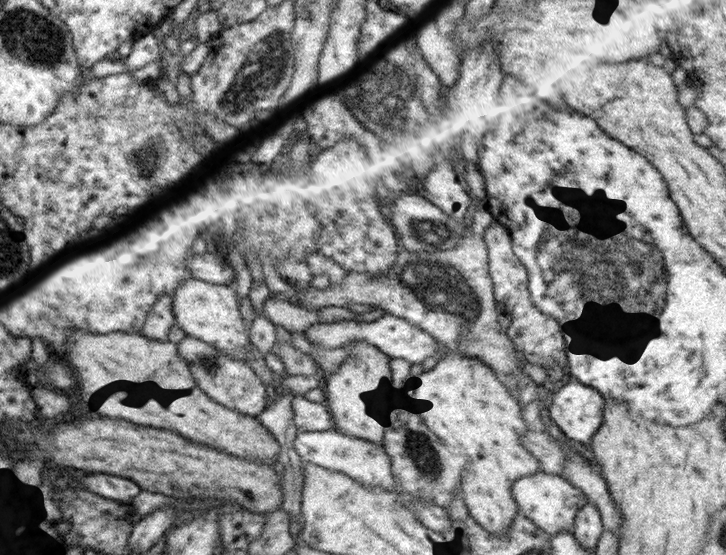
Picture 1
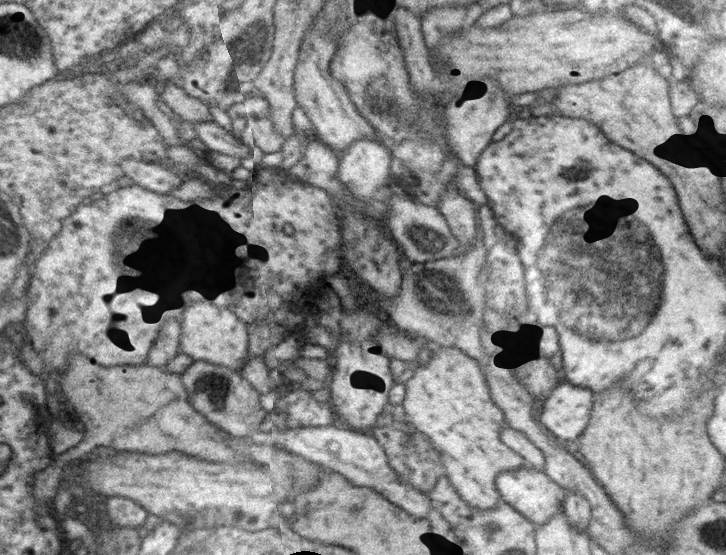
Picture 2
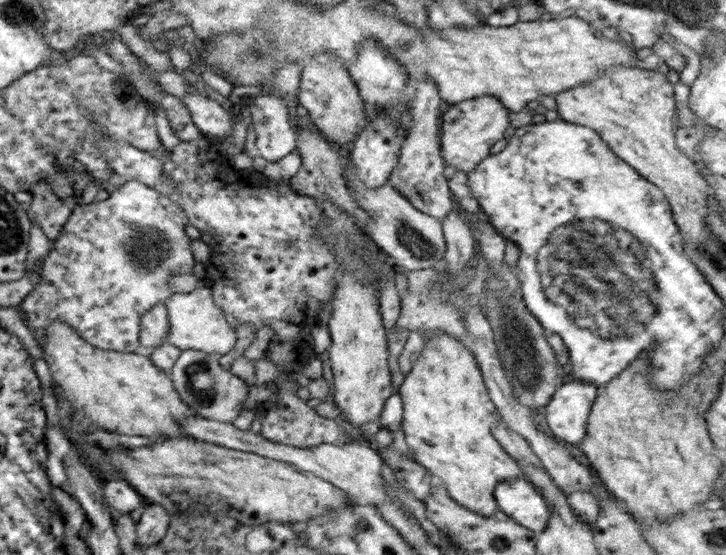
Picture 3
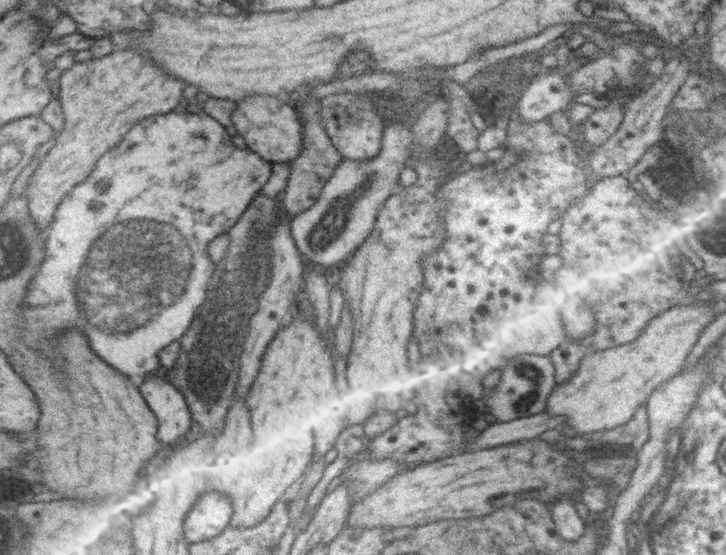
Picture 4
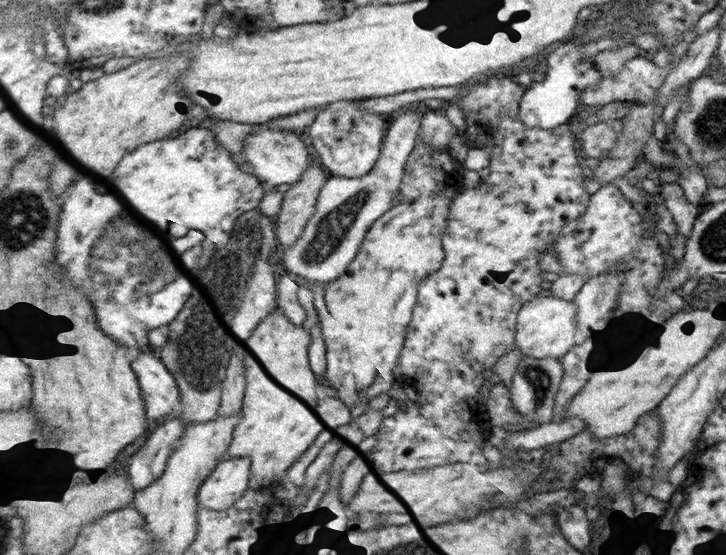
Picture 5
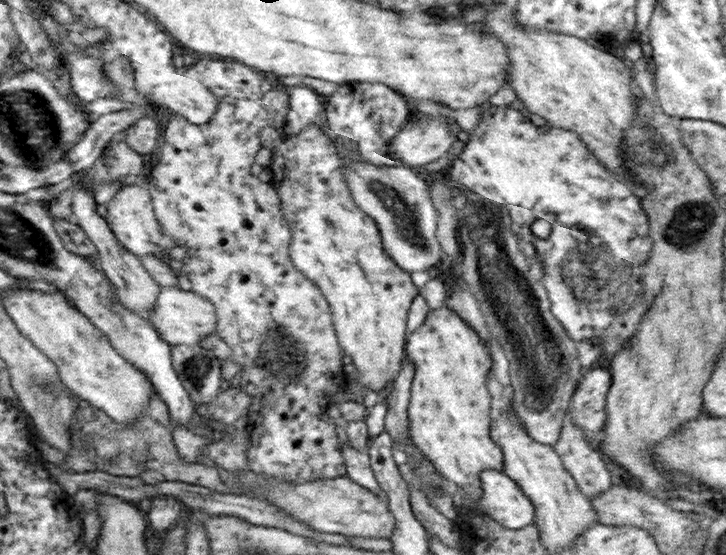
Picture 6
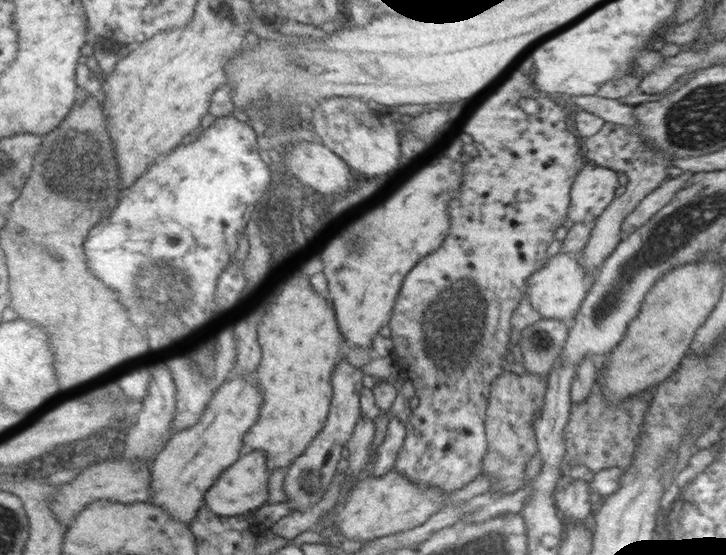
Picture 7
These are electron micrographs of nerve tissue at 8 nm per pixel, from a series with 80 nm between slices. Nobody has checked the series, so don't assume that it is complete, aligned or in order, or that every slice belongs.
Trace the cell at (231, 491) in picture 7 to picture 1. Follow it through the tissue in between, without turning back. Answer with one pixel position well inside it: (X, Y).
(546, 499)

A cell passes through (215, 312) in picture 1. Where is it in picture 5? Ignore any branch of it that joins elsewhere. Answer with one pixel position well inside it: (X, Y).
(545, 327)

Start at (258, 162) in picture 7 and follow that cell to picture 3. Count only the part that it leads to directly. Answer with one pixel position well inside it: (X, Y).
(601, 263)

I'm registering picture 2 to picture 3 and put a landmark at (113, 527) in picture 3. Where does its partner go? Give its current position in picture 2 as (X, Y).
(119, 540)

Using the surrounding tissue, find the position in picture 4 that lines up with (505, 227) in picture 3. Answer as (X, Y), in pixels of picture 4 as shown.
(227, 221)

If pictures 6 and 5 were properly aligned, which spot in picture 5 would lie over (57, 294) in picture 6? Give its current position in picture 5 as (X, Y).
(686, 297)

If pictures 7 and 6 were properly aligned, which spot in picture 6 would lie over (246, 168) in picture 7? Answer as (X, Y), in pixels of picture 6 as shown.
(477, 152)

